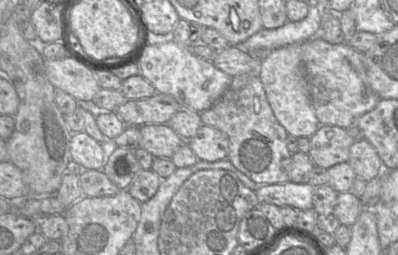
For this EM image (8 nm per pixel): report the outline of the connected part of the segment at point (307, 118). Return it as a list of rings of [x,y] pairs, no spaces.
[[[290,44],[269,52],[260,62],[259,78],[268,102],[278,122],[293,137],[311,137],[320,127],[309,92],[307,77],[301,59],[302,44]]]

